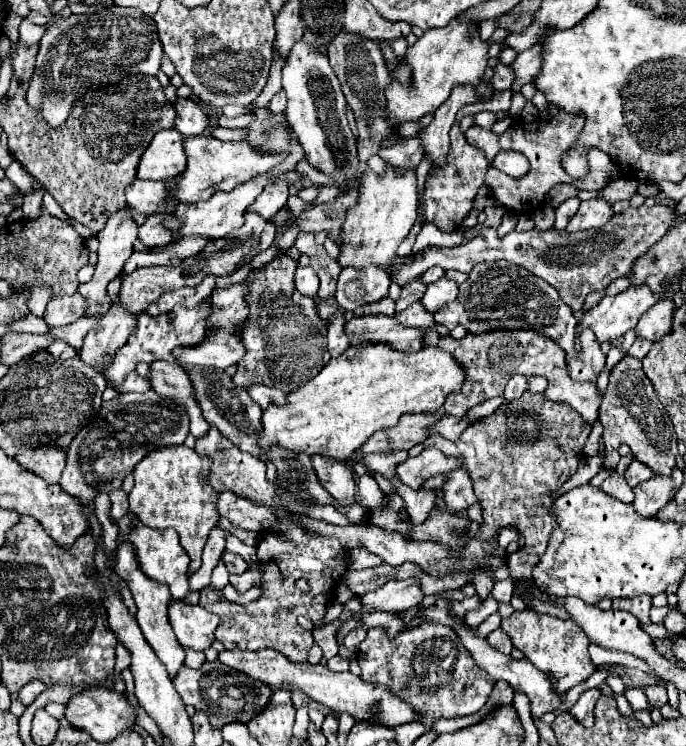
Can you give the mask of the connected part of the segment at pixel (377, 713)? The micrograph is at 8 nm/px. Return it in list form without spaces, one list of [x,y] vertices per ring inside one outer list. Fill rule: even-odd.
[[[239,648],[223,650],[223,652],[219,652],[219,662],[223,662],[225,666],[231,666],[235,670],[241,670],[251,678],[263,680],[273,690],[299,688],[309,698],[313,698],[315,702],[327,706],[335,714],[347,712],[357,722],[373,720],[373,722],[379,722],[383,726],[395,728],[395,726],[419,720],[419,712],[409,702],[401,702],[401,698],[395,698],[395,694],[391,694],[391,690],[387,690],[387,686],[383,686],[383,684],[367,684],[367,682],[363,682],[359,676],[355,676],[351,672],[333,672],[323,664],[315,664],[315,666],[309,664],[309,662],[293,664],[283,654],[279,654],[275,650],[269,650],[269,648],[257,650],[257,652],[239,650]],[[373,706],[377,706],[377,708],[373,710]]]

